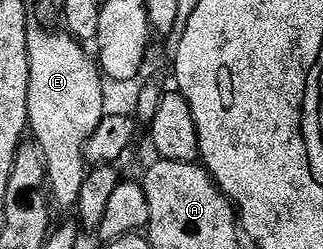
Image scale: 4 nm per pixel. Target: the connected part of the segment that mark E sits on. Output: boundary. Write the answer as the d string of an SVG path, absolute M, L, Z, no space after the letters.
M32 20L26 32L28 53L28 130L39 146L46 172L50 198L57 207L75 207L82 193L82 180L86 180L89 165L84 149L94 136L94 128L104 119L102 71L87 54L85 47L71 34L60 28L49 28L43 21Z

